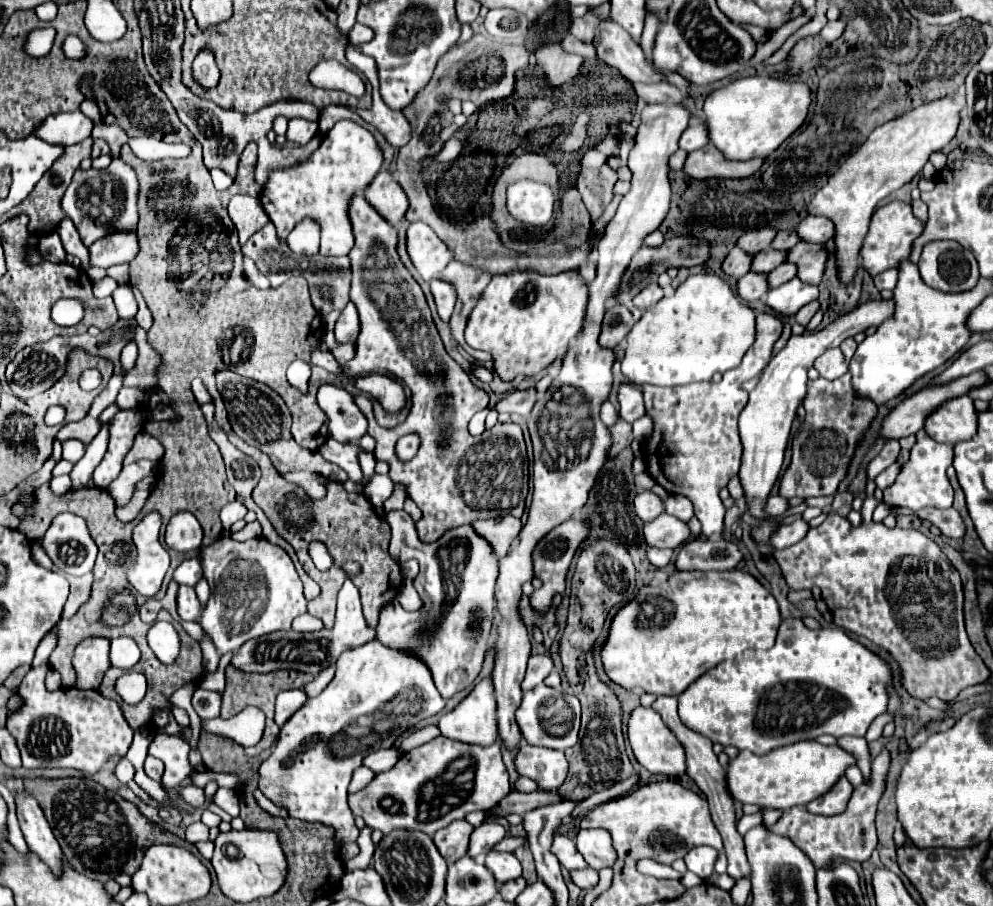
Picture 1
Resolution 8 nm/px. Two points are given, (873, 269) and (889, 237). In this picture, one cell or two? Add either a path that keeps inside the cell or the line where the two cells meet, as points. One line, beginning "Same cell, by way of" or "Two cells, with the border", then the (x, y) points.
Same cell, by way of (879, 253)

